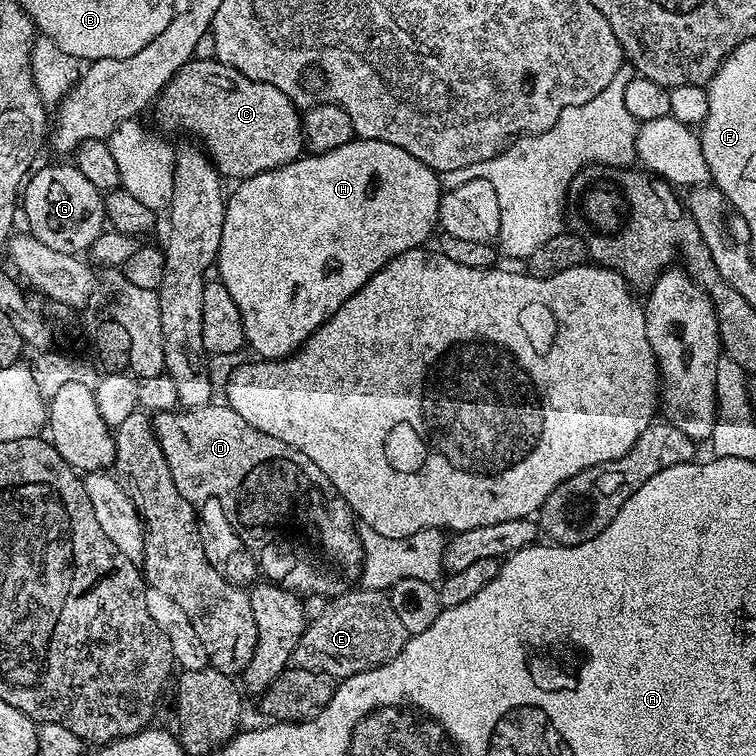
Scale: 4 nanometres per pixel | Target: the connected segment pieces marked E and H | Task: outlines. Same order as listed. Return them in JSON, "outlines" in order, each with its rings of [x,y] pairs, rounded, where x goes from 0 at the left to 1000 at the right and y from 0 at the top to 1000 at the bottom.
{"outlines":[[[[476,778],[475,780],[462,780],[454,788],[443,790],[438,796],[430,799],[434,800],[419,812],[418,820],[417,815],[409,819],[407,828],[402,832],[399,844],[392,856],[390,882],[403,884],[411,889],[429,889],[440,897],[454,897],[505,881],[520,873],[534,858],[542,837],[532,825],[532,820],[526,817],[526,811],[521,807],[513,786]]],[[[467,183],[458,193],[447,193],[447,198],[419,201],[398,205],[396,212],[368,220],[362,225],[352,225],[347,230],[336,230],[329,238],[319,238],[306,250],[296,272],[296,292],[294,294],[294,320],[286,337],[284,358],[291,358],[290,374],[304,384],[304,394],[310,394],[310,405],[315,405],[315,415],[320,415],[320,431],[327,459],[335,460],[337,468],[347,476],[373,476],[386,470],[393,460],[401,458],[405,447],[415,442],[434,425],[438,418],[511,347],[516,347],[526,336],[537,331],[548,331],[567,321],[566,316],[579,302],[579,272],[585,258],[583,234],[569,220],[553,214],[548,204],[537,204],[537,198],[526,198],[526,193],[516,193],[516,188],[499,185],[479,185]]]]}

